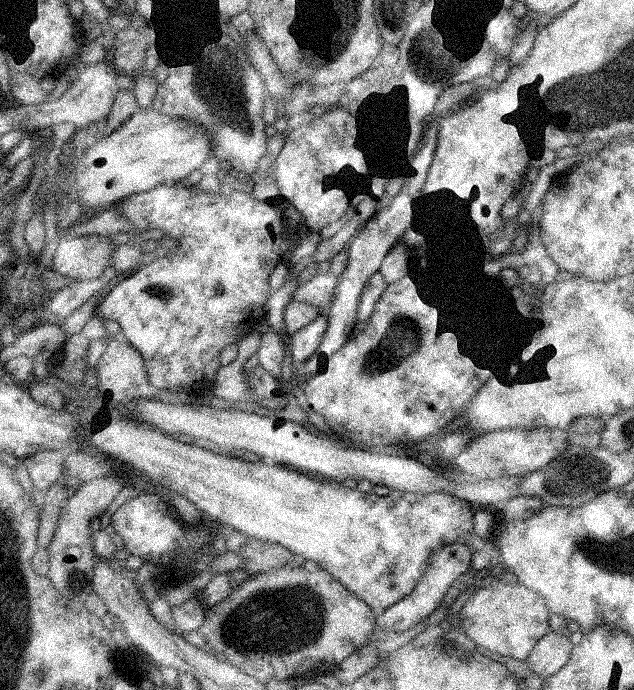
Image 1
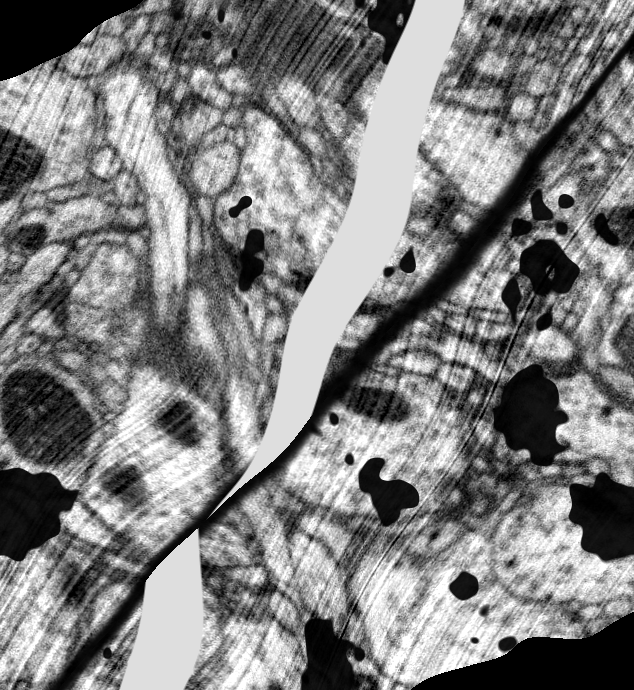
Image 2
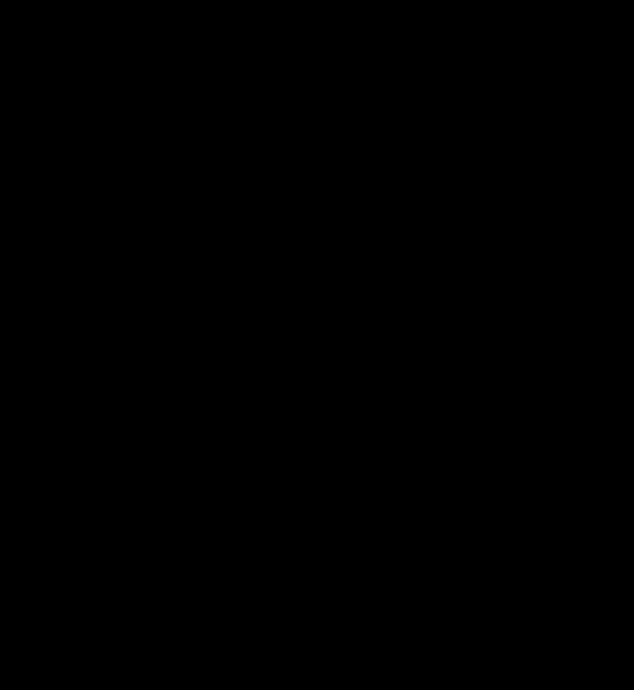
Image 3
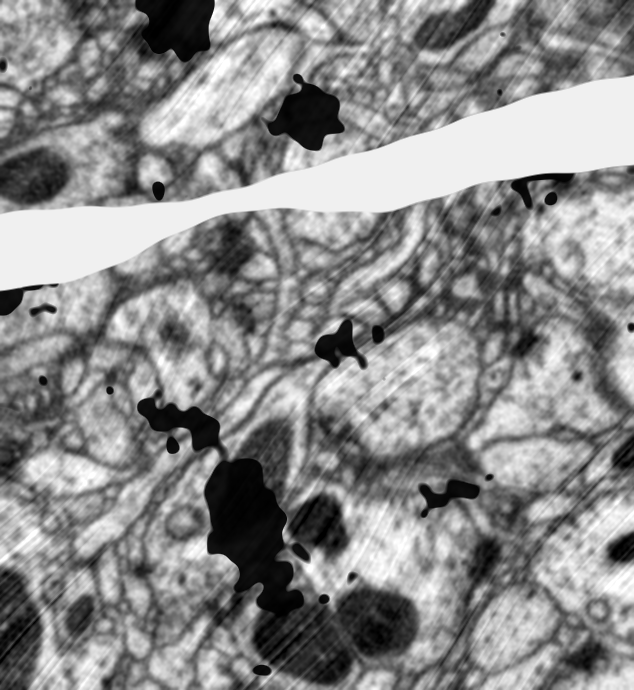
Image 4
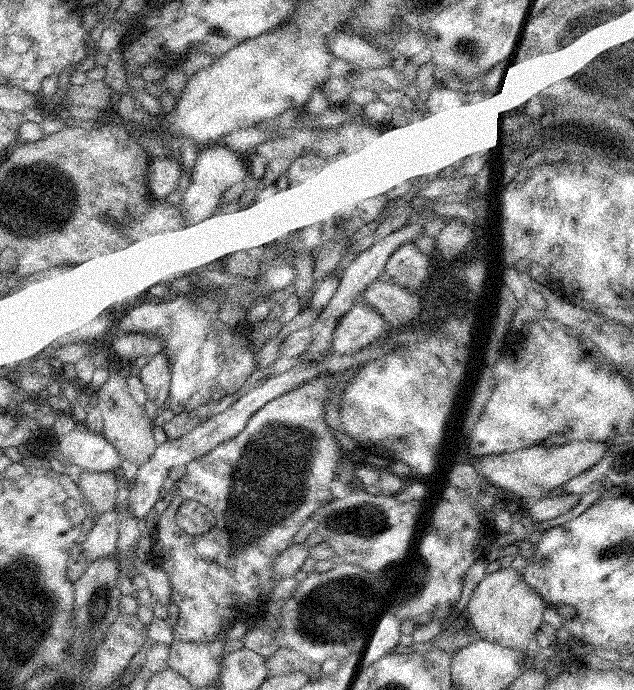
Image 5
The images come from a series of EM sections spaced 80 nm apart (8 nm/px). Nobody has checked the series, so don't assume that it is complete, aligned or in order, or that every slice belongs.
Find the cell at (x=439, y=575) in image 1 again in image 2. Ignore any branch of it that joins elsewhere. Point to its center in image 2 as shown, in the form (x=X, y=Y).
(x=75, y=520)

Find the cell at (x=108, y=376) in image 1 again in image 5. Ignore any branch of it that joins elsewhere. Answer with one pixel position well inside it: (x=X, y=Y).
(x=157, y=377)

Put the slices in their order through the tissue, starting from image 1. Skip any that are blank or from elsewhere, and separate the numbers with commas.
1, 2, 4, 5

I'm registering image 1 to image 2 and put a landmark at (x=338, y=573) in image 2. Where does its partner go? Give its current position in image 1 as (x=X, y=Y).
(x=522, y=428)

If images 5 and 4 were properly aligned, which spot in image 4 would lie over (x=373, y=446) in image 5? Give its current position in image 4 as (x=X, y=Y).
(x=336, y=421)

